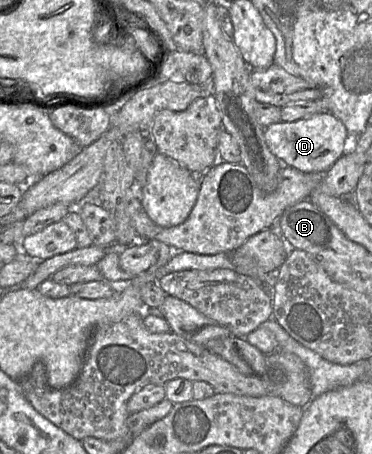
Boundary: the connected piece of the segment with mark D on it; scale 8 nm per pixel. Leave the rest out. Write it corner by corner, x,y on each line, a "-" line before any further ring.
328,111
315,113
297,121
271,124
265,128
264,137
269,150
283,166
304,173
325,174
350,145
346,127

